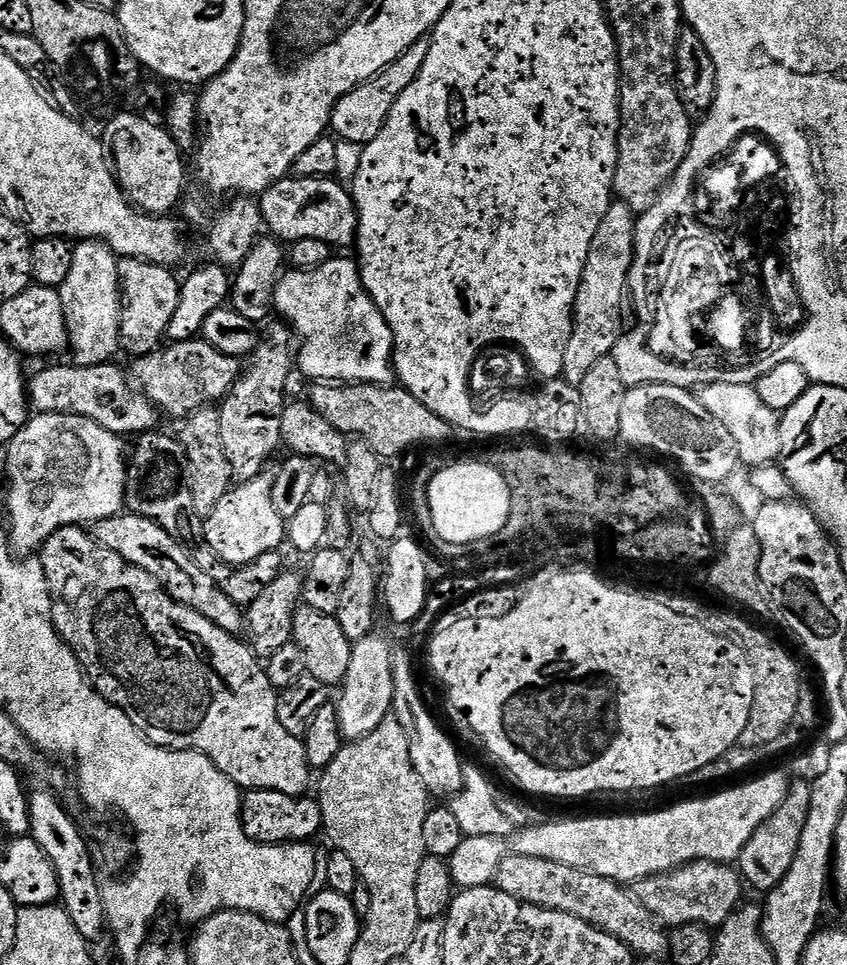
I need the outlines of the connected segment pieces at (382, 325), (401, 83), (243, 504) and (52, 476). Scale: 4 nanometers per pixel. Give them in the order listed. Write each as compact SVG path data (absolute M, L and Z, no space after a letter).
M333 258L314 270L285 271L276 283L272 303L302 341L299 375L309 376L312 382L393 383L392 331L365 290L355 259Z
M421 42L410 46L393 64L380 71L374 79L367 80L365 84L360 84L354 90L350 90L350 94L346 94L334 106L331 131L346 142L362 145L374 142L374 138L378 138L382 126L386 126L386 118L390 114L390 110L394 110L394 102L398 102L402 90L406 90L406 86L410 86L410 82L414 82L414 78L418 78L418 74L422 70L422 62L426 62L427 53L427 43Z
M265 470L259 472L254 478L250 478L250 482L242 482L228 489L222 502L218 502L218 506L214 506L212 513L203 521L202 536L204 532L204 540L208 543L207 551L215 553L217 559L224 564L241 566L253 563L262 554L277 551L281 547L279 544L285 543L286 521L280 517L278 510L274 510L272 501L272 487L275 481L275 475Z
M41 412L33 415L29 419L28 425L6 446L6 452L8 452L8 533L6 533L6 539L13 553L35 553L43 548L48 538L60 528L91 526L98 520L121 515L126 504L124 492L128 489L128 469L130 467L129 461L126 459L126 444L125 448L124 444L125 441L121 437L114 435L114 433L102 426L98 426L98 422L90 422L90 418L82 418L69 412L66 414L46 414Z

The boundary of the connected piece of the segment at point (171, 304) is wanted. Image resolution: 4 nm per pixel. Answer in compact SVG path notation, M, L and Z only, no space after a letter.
M129 256L123 257L118 263L118 274L120 275L120 347L126 353L129 352L129 357L135 358L138 356L145 356L151 352L155 352L157 348L161 347L162 341L168 335L168 327L170 326L170 317L173 316L174 310L178 310L178 298L180 297L181 281L176 280L176 276L171 267L163 264L152 264L148 260L135 260Z

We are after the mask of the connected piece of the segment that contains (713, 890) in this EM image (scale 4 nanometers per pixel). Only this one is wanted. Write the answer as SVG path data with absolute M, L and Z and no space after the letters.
M693 860L673 872L649 876L648 879L639 881L639 888L638 899L646 911L668 926L703 924L715 930L742 904L742 880L737 869L727 863L715 864L713 860Z

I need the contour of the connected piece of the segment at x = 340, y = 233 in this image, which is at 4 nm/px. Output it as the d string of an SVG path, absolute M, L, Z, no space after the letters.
M289 175L260 193L258 203L265 229L281 242L318 238L336 250L353 247L358 226L356 203L352 201L351 191L335 178L298 178Z

